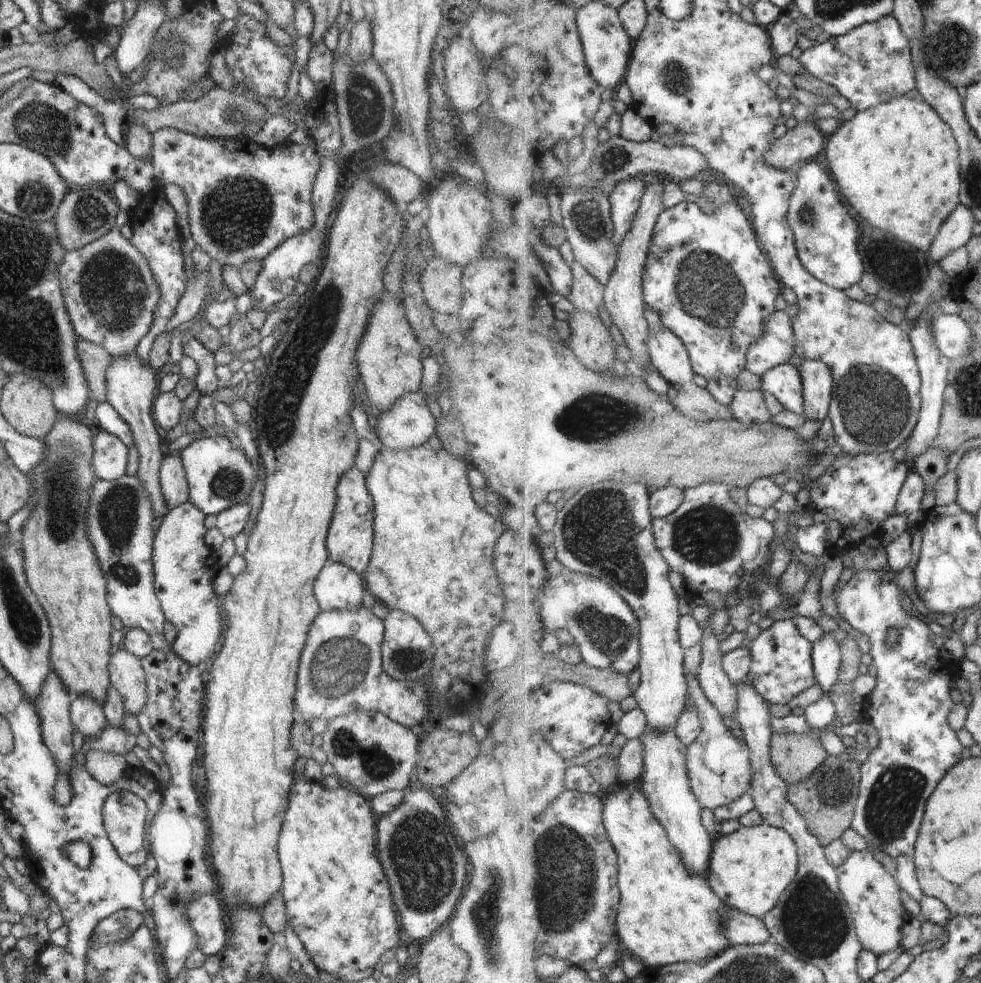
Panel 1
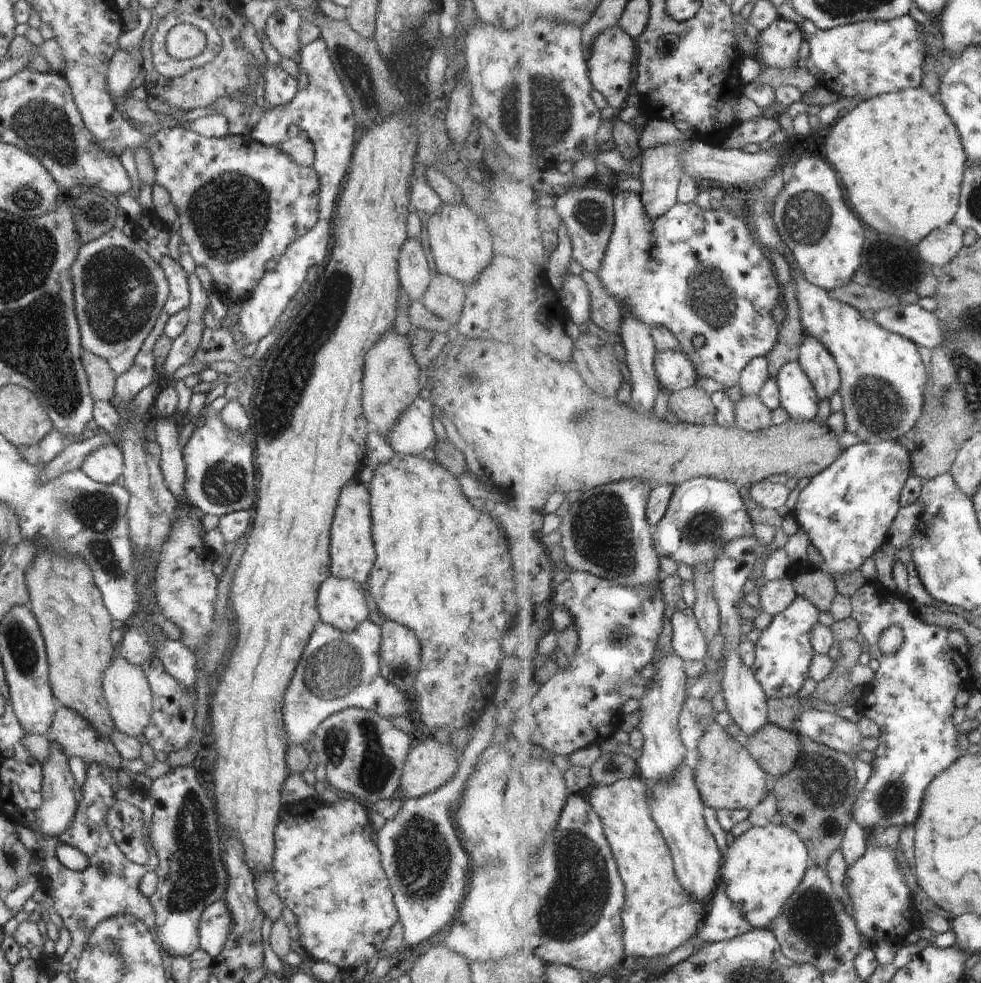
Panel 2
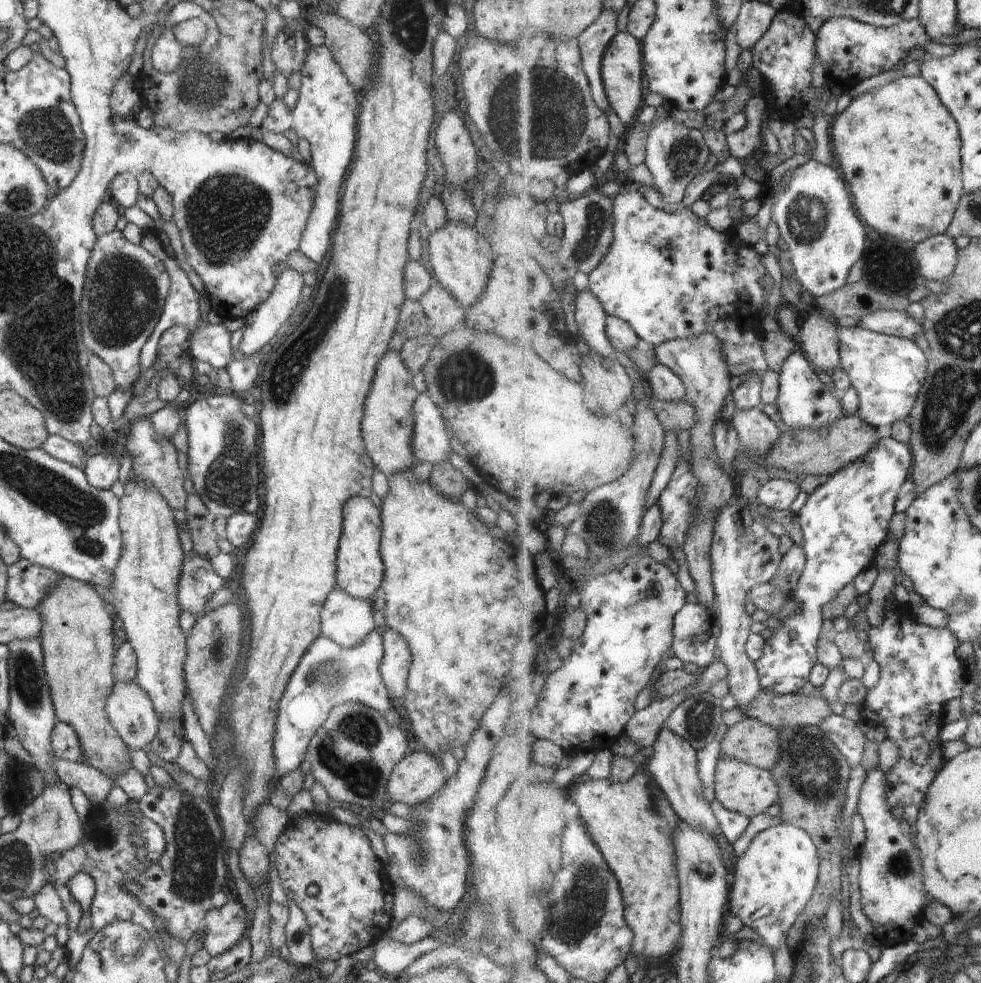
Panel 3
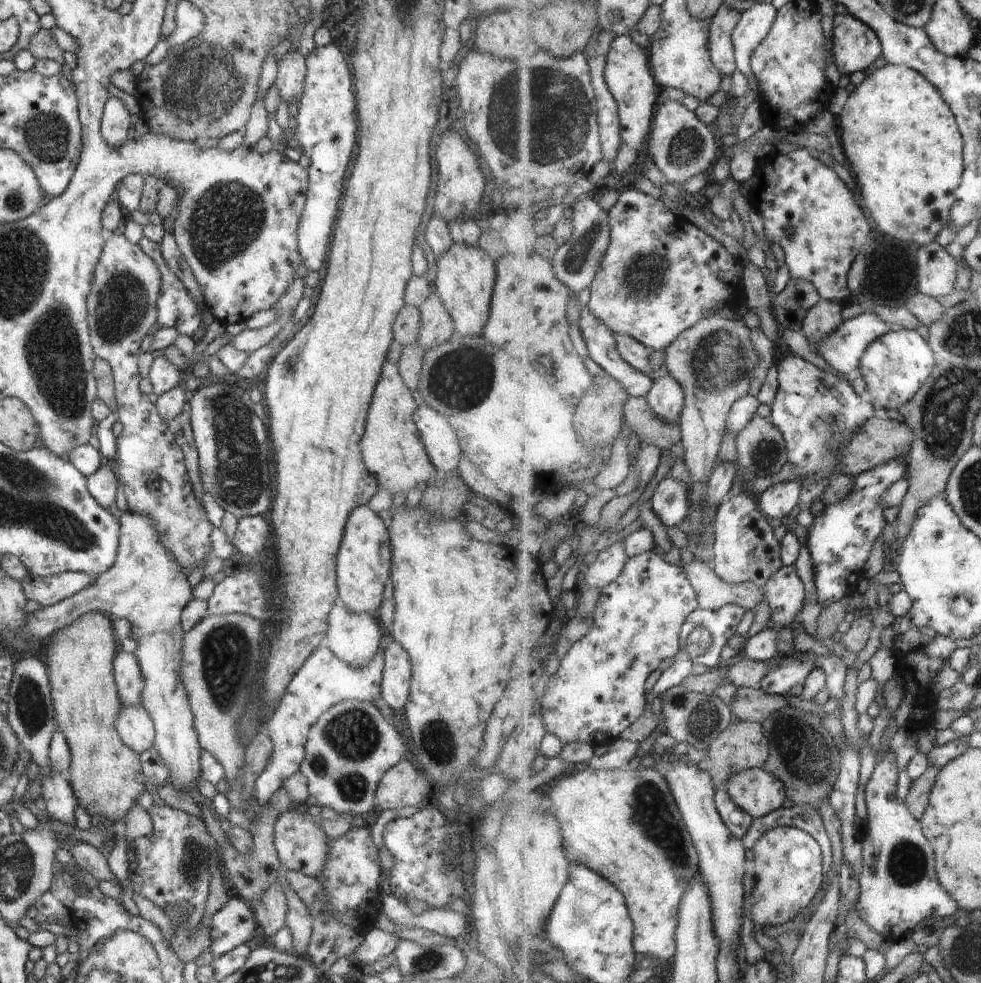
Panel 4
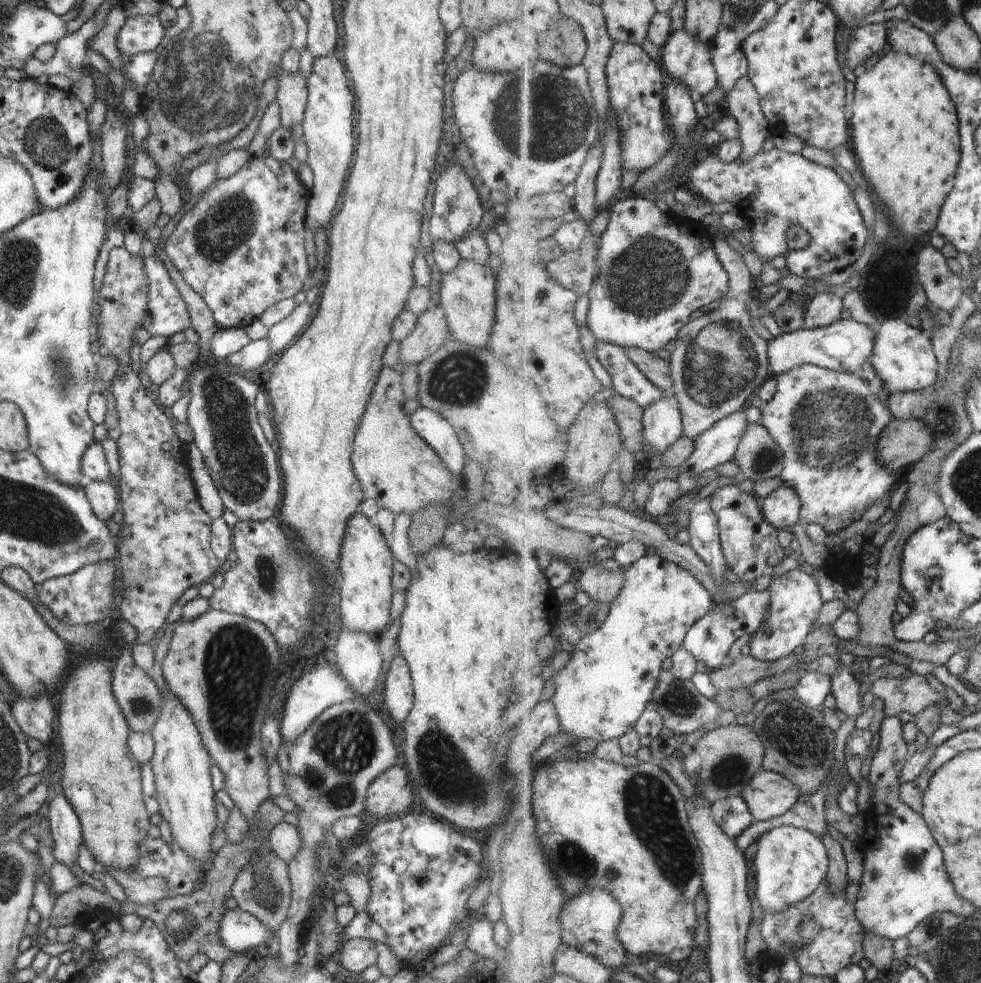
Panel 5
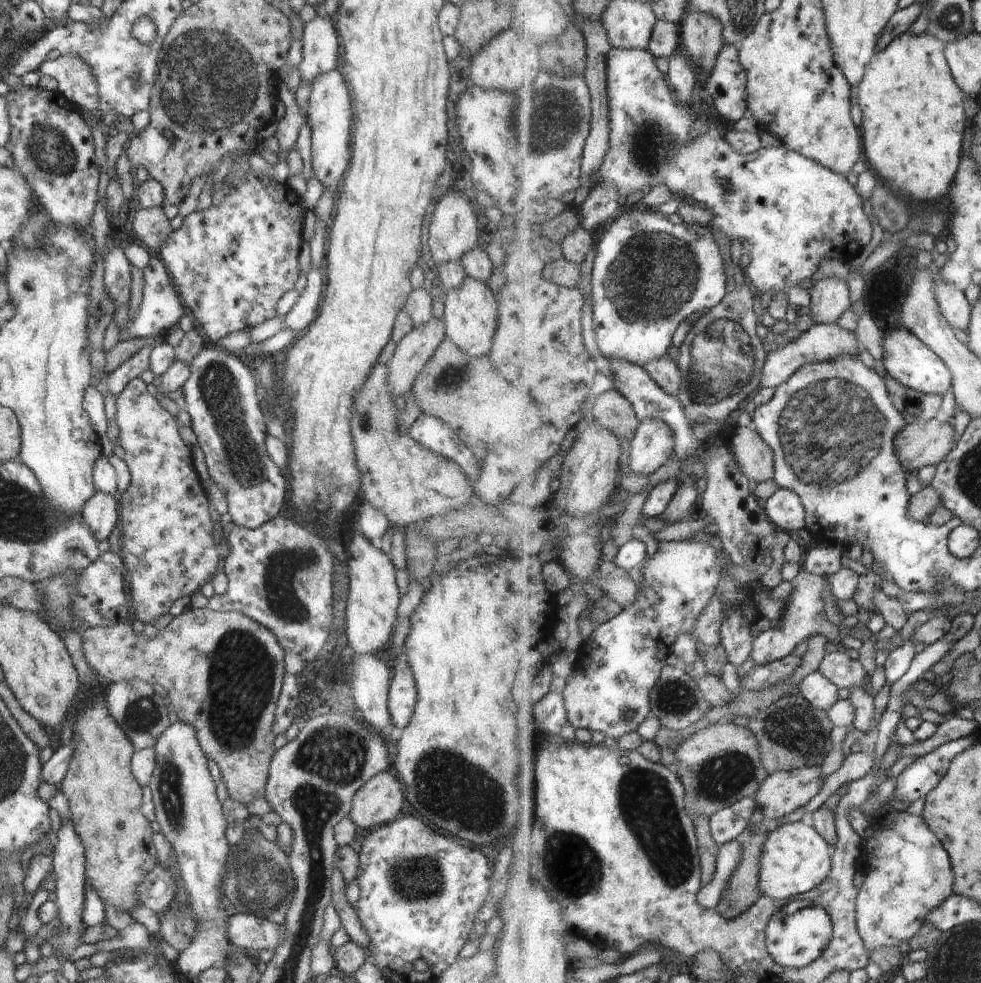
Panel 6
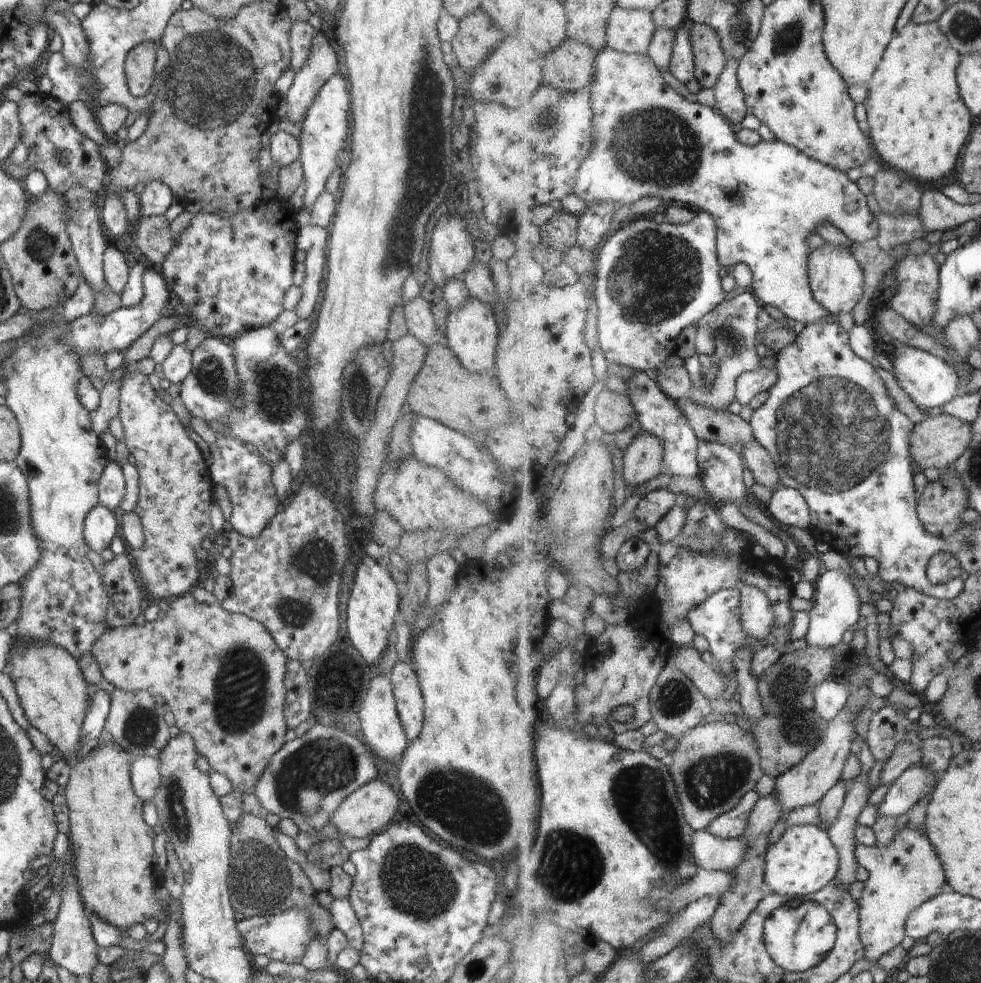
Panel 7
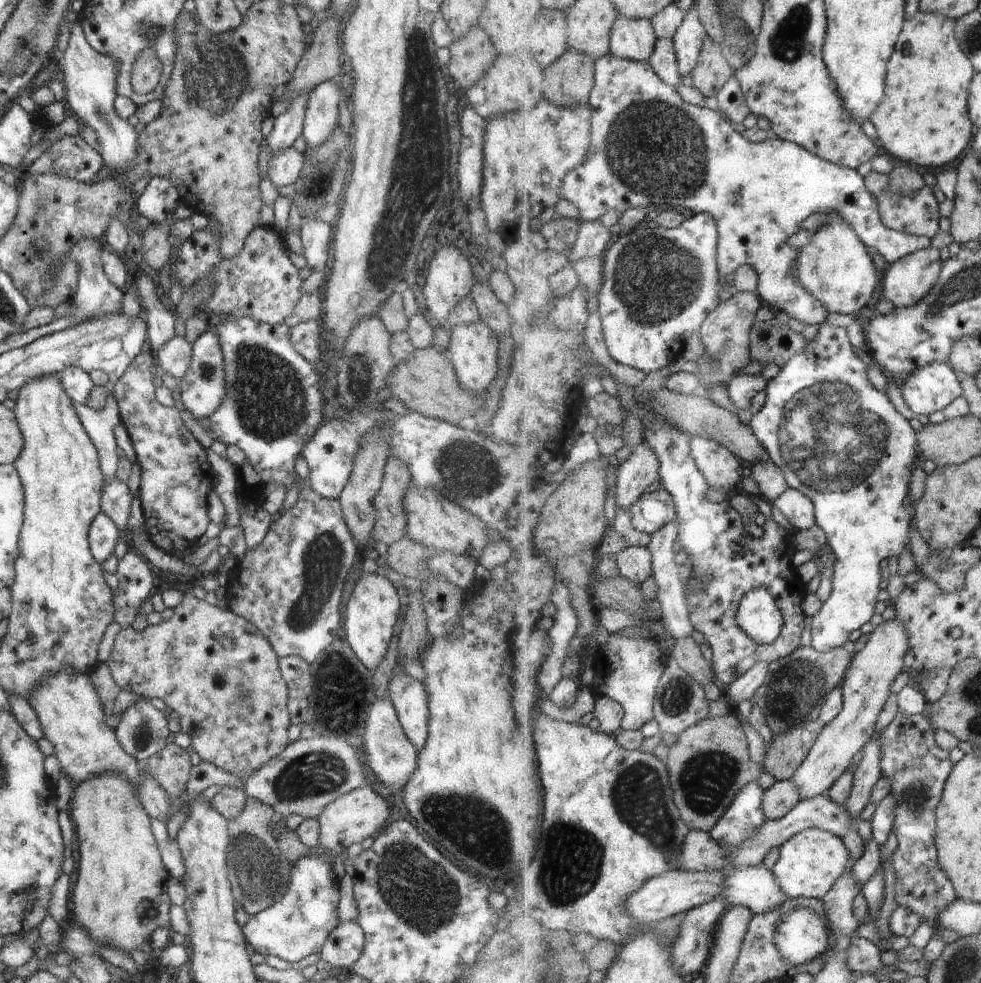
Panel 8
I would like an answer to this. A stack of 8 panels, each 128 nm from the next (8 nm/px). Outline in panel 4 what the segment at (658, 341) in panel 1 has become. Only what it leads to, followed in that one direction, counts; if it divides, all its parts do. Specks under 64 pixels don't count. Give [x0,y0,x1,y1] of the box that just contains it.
[647,376,686,424]

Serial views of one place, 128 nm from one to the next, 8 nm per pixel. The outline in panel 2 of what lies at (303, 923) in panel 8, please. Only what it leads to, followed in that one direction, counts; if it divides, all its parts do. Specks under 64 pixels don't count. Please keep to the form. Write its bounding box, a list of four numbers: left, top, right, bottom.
[198,900,232,958]

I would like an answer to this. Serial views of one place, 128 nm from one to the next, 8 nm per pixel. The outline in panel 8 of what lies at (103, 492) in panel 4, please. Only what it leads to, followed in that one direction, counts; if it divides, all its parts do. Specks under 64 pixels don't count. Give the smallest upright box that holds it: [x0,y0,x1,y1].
[88,512,120,565]

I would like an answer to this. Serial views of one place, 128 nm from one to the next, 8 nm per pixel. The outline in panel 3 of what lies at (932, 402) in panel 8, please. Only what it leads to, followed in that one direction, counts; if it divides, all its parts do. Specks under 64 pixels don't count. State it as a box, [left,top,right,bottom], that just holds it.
[838,324,930,433]

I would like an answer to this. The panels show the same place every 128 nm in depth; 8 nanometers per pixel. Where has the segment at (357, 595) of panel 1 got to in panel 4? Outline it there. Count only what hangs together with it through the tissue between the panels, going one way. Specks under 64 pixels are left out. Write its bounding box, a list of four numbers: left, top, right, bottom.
[324,602,382,668]

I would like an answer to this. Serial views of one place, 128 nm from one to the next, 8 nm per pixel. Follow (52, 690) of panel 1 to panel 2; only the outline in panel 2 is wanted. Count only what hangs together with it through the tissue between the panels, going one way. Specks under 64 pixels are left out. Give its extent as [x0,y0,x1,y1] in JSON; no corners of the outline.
[36,742,78,836]

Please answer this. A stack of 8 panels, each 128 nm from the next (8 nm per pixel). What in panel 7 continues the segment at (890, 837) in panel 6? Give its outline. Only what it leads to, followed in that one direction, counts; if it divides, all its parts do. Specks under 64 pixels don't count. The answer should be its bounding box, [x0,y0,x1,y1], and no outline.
[857,826,950,963]

